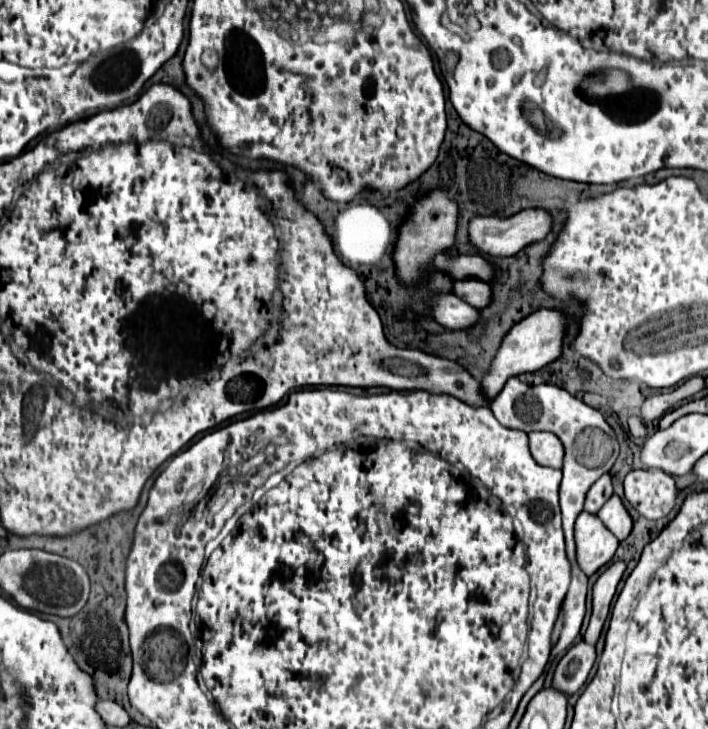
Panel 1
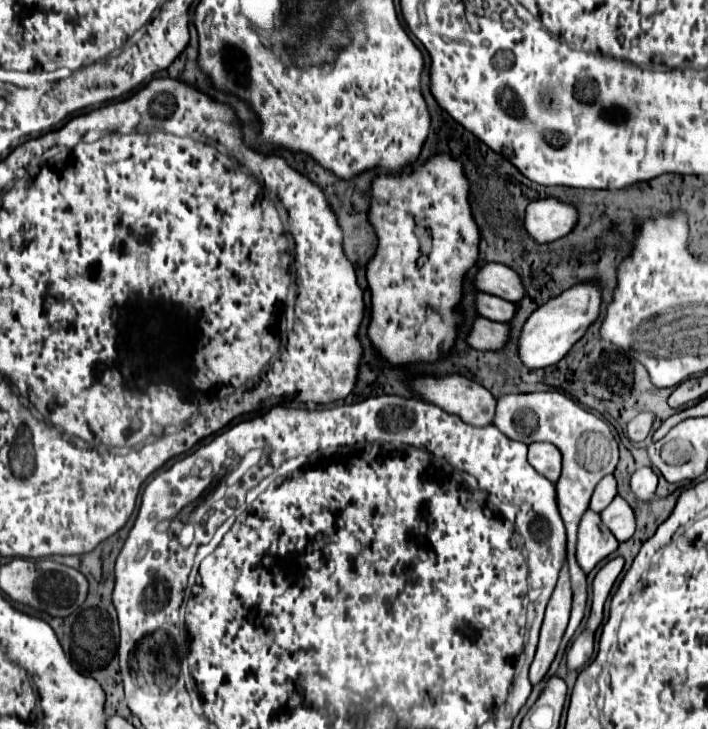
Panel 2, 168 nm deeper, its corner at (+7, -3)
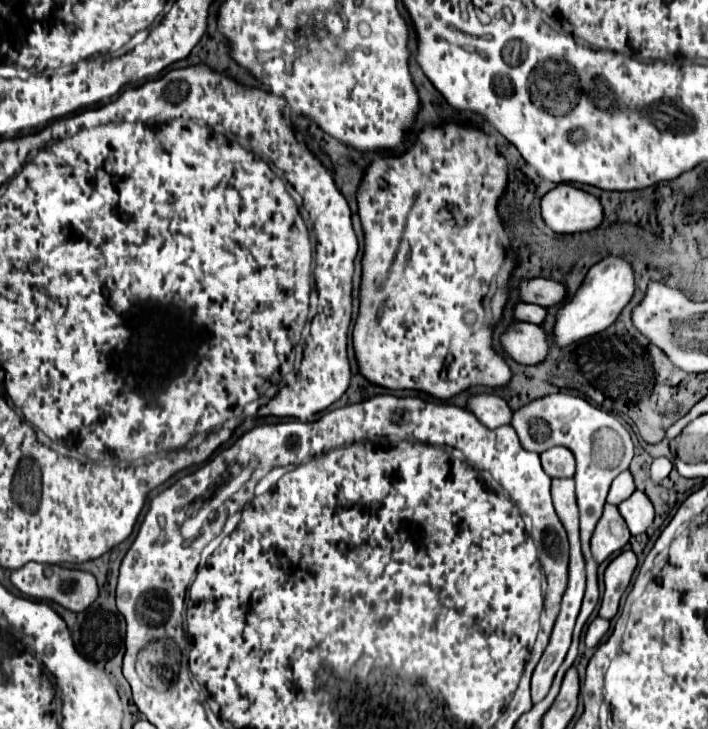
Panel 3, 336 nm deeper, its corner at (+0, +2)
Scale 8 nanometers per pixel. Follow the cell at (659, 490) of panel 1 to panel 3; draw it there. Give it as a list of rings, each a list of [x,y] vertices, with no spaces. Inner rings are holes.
[[[656,458],[652,462],[652,466],[650,466],[650,478],[654,482],[660,482],[660,480],[664,480],[670,474],[670,470],[672,470],[672,460],[668,460],[668,458]]]

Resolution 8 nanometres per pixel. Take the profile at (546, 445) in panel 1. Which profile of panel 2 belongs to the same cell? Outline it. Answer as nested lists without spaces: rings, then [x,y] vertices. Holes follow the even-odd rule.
[[[533,443],[529,447],[529,463],[531,467],[547,477],[551,483],[557,483],[561,475],[561,453],[551,443]]]

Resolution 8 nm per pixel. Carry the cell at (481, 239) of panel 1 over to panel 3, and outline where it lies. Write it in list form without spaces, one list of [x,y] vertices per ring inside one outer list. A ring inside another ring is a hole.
[[[560,184],[550,190],[542,202],[542,220],[556,234],[588,232],[602,222],[602,206],[592,194]]]

